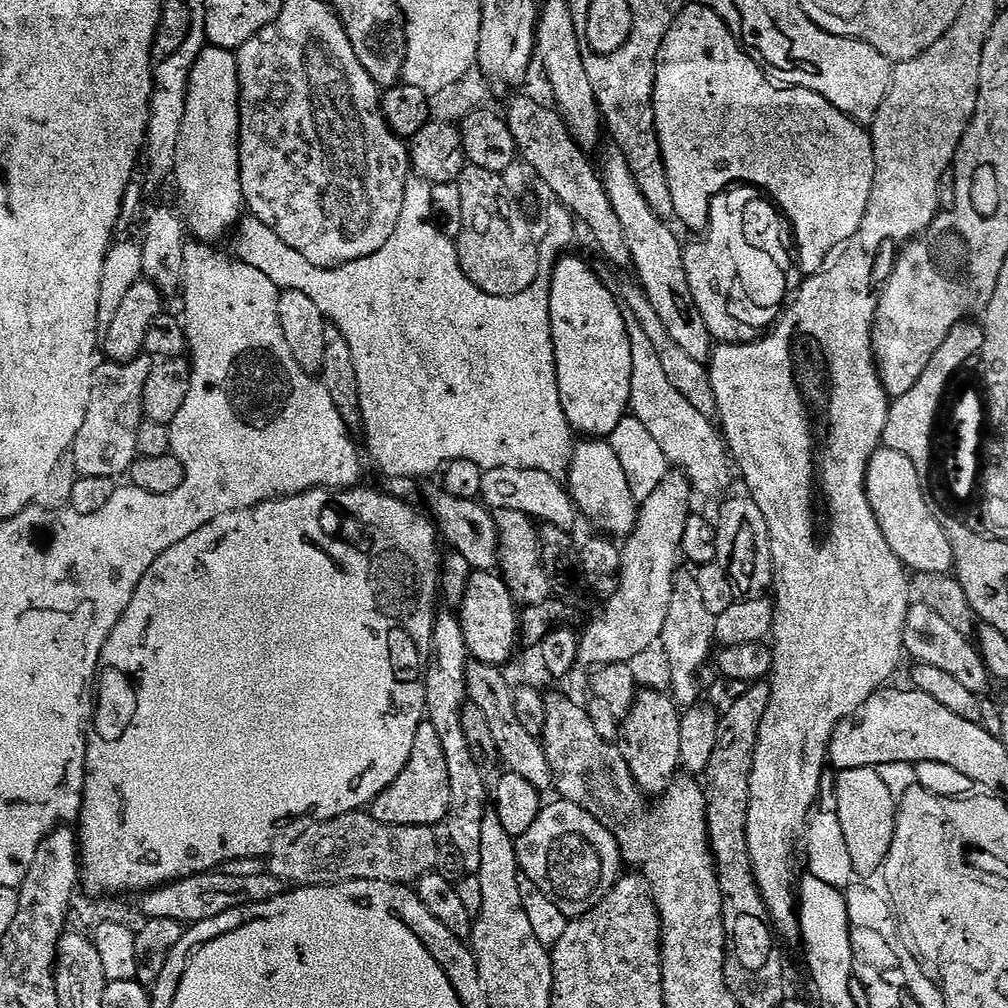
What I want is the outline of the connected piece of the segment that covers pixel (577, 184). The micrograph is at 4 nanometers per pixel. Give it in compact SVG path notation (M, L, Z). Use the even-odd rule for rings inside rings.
M516 96L508 104L506 121L516 140L522 160L532 167L533 173L544 179L544 184L553 192L555 199L568 208L592 231L600 252L612 264L631 269L632 254L622 230L622 221L614 214L614 206L604 189L601 173L592 169L583 147L577 144L572 131L564 125L564 119L555 107L539 104L532 96Z

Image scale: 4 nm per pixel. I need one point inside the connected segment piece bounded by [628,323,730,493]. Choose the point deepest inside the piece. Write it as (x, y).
(688, 438)

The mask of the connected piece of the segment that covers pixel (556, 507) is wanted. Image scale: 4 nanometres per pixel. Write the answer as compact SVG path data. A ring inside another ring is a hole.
M512 464L505 468L487 469L482 478L480 496L483 503L493 510L518 510L532 517L533 521L559 528L575 529L578 521L578 509L567 487L557 477L542 470L516 468Z

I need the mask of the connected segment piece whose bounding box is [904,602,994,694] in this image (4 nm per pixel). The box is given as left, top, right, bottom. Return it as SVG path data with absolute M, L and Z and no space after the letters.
M923 602L913 603L909 607L904 627L904 647L907 655L912 655L913 661L946 670L946 674L951 674L958 682L962 682L966 690L984 694L984 691L994 684L994 680L984 664L981 649L973 641L972 645L968 639L965 633L954 630L954 626L950 626L950 622L946 622L946 618L938 614L938 610L932 610Z

